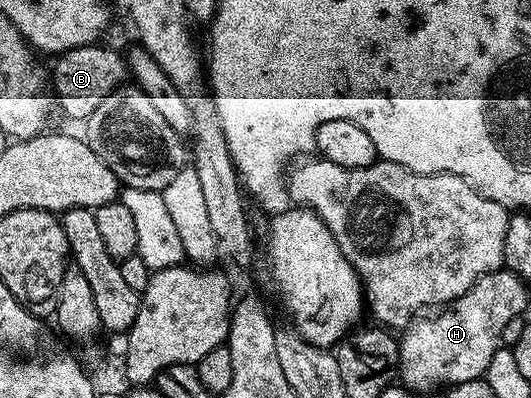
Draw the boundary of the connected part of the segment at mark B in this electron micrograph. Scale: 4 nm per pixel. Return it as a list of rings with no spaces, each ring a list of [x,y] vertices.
[[[89,44],[87,47],[75,47],[58,55],[55,68],[55,86],[60,108],[71,118],[83,120],[97,112],[102,98],[109,96],[120,87],[129,76],[128,63],[121,55],[104,44]]]

